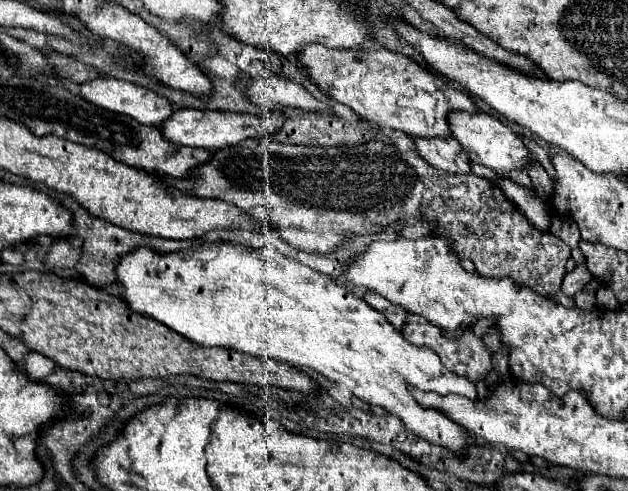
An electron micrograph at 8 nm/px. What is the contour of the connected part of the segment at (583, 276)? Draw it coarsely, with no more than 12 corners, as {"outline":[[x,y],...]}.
{"outline":[[577,265],[565,275],[561,291],[565,295],[579,293],[591,273],[585,265]]}

